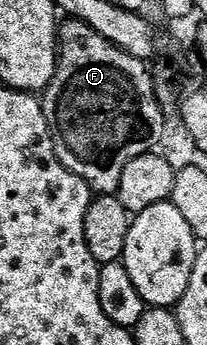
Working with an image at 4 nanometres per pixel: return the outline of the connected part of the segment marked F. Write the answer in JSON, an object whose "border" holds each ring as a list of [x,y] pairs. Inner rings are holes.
{"border":[[[67,18],[65,22],[58,28],[58,67],[41,96],[54,152],[69,171],[90,186],[95,196],[117,195],[124,165],[157,148],[168,117],[154,92],[155,76],[150,76],[143,60],[121,51],[116,44],[100,37],[96,29],[78,19]]]}

